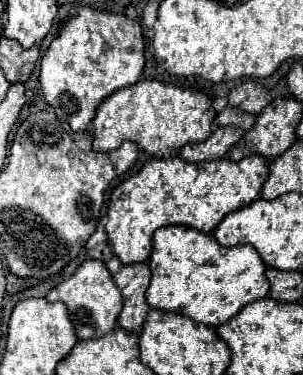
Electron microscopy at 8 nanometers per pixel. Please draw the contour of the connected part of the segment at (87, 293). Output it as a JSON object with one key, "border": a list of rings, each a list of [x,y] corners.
{"border":[[[84,261],[80,269],[70,279],[62,281],[54,291],[50,291],[46,299],[62,301],[70,309],[70,319],[76,327],[78,339],[96,339],[114,331],[118,327],[118,315],[124,305],[122,291],[102,261]]]}

